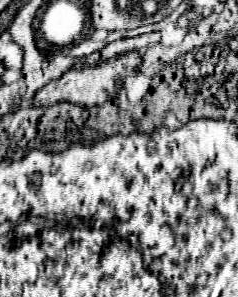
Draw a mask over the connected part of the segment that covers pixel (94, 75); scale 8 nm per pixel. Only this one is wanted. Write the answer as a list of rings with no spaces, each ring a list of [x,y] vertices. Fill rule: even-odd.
[[[137,51],[131,53],[123,53],[119,57],[113,57],[97,67],[83,67],[83,69],[69,69],[67,73],[63,73],[59,79],[47,83],[43,89],[39,89],[35,93],[33,105],[35,107],[49,107],[55,105],[59,101],[67,101],[67,103],[77,103],[83,107],[93,107],[93,105],[101,105],[107,97],[115,95],[117,89],[123,85],[125,77],[135,73],[137,67],[141,65],[141,57]]]

